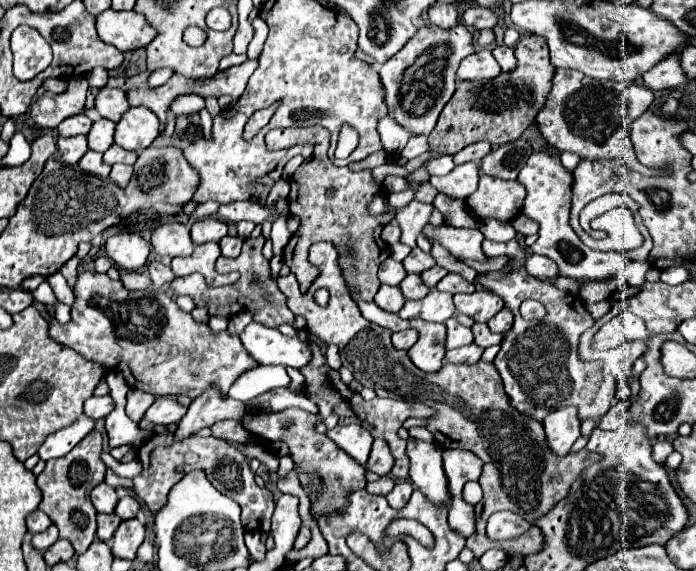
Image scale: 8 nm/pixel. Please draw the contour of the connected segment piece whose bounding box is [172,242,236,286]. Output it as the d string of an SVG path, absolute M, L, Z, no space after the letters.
M216 242L200 244L194 248L194 252L186 258L172 258L172 270L176 276L188 276L188 274L202 274L210 286L226 286L236 280L236 276L222 276L214 270L214 264L220 256L220 246Z

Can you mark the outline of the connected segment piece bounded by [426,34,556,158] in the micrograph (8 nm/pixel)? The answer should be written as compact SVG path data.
M526 34L514 46L516 54L516 68L510 72L502 72L496 80L488 80L484 84L472 84L472 80L456 80L456 92L444 106L436 128L428 136L430 158L440 154L454 156L458 150L466 148L468 144L486 140L494 146L508 144L534 122L540 108L544 108L544 100L550 92L550 82L554 76L554 68L548 58L548 44L540 36Z

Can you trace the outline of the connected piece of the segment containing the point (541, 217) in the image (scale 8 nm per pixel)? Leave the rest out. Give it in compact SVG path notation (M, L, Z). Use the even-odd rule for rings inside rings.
M536 152L528 158L526 166L520 170L518 178L520 184L526 186L528 196L524 200L524 214L540 224L538 240L530 246L530 252L548 256L560 266L562 276L574 276L578 280L610 280L615 279L617 289L628 286L624 278L618 277L618 272L626 264L626 260L632 260L634 256L628 252L594 252L582 240L576 236L572 226L568 224L568 212L570 212L570 182L572 176L564 170L560 164L560 158L548 156L546 152Z

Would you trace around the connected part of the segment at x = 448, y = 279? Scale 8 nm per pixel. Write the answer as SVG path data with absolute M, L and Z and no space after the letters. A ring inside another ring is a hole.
M446 274L446 276L438 282L436 288L442 290L442 292L450 292L450 294L458 294L458 292L466 292L466 294L468 294L468 292L474 292L474 290L476 290L472 282L464 280L464 278L458 276L458 274Z

